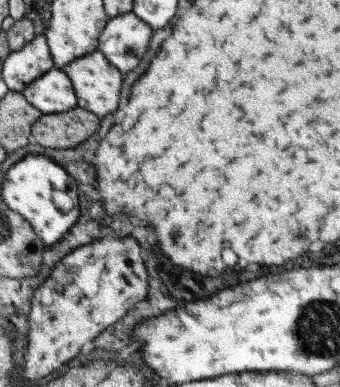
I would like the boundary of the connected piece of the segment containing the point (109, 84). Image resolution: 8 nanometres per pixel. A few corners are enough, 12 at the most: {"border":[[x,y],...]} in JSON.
{"border":[[97,50],[61,70],[77,105],[117,111],[123,74]]}

